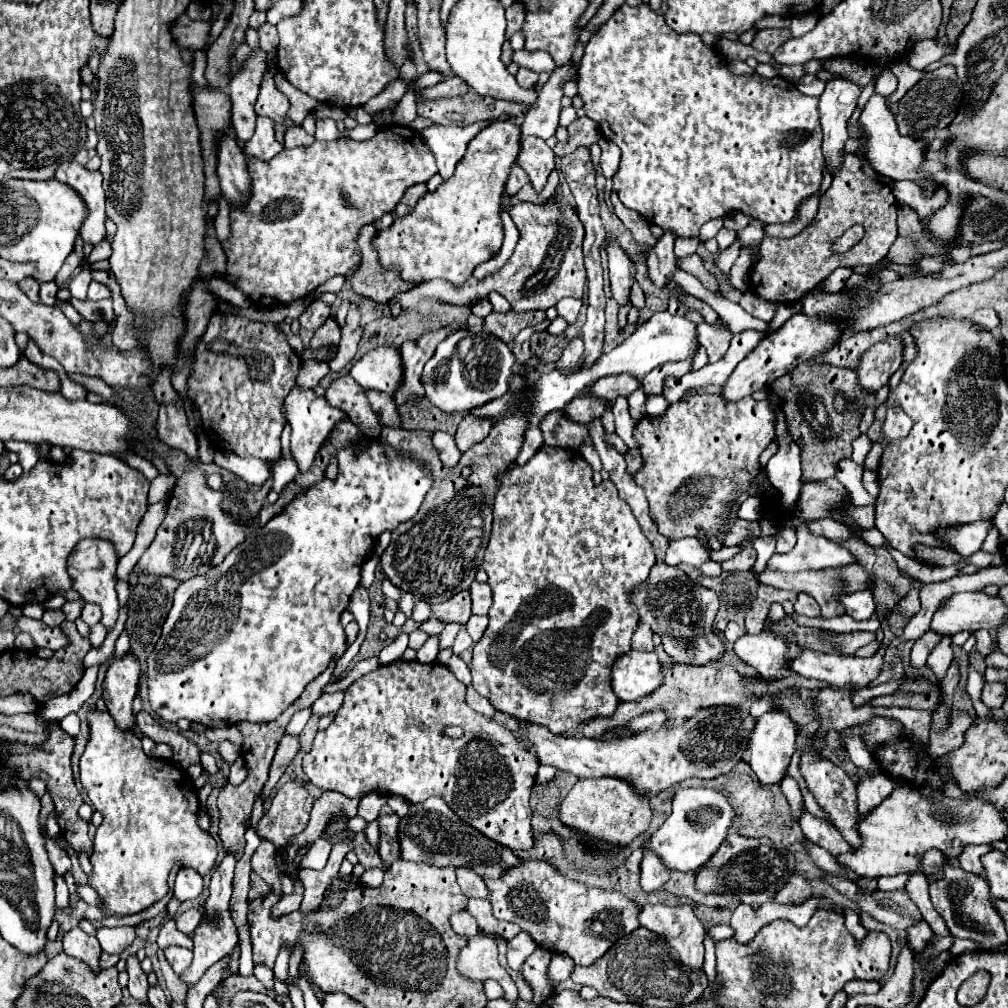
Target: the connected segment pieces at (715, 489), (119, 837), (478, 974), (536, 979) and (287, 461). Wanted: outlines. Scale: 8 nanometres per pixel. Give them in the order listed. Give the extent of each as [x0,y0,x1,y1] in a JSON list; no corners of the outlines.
[[634,392,780,540],[80,710,216,916],[456,938,518,1002],[524,946,552,1004],[272,423,298,492]]

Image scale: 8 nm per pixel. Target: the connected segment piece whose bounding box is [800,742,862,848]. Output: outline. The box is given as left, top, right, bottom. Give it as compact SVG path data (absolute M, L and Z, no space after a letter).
M808 742L806 750L804 750L804 756L800 762L800 772L808 784L808 790L816 796L822 810L830 814L834 826L844 836L844 840L852 848L858 848L862 844L858 824L856 824L856 822L860 822L860 814L858 814L858 800L856 800L856 784L850 780L850 776L842 768L836 768L832 762L824 760L818 752L812 754L812 742Z

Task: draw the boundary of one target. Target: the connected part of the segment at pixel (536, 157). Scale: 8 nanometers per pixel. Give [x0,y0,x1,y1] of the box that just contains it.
[516,136,554,194]

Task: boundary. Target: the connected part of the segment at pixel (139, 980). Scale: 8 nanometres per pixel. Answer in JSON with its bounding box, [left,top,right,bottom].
[126,956,148,1004]

